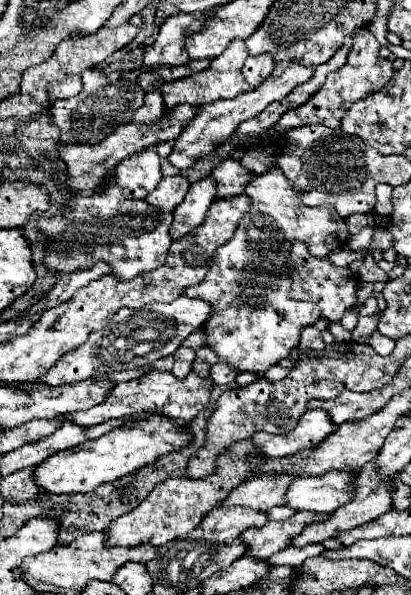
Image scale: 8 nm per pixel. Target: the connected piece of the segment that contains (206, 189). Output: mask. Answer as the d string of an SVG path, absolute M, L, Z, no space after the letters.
M204 177L202 181L190 185L186 199L174 211L174 221L170 225L172 241L184 237L188 231L196 229L204 221L214 195L214 179L210 177Z

